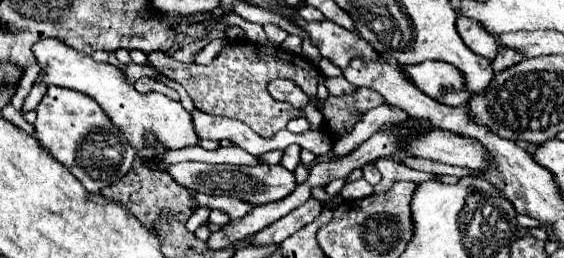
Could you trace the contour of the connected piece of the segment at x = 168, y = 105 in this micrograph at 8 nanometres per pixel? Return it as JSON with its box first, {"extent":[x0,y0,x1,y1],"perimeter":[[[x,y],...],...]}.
{"extent":[34,37,200,151],"perimeter":[[[46,37],[34,45],[34,55],[44,69],[42,81],[46,85],[66,87],[92,97],[102,111],[108,115],[112,125],[124,135],[124,139],[136,149],[148,147],[148,135],[154,137],[154,145],[170,151],[200,145],[200,137],[194,131],[194,121],[190,113],[178,103],[168,99],[162,93],[140,93],[134,89],[134,83],[124,75],[124,71],[112,63],[94,61],[90,55],[70,47],[62,39]]]}

